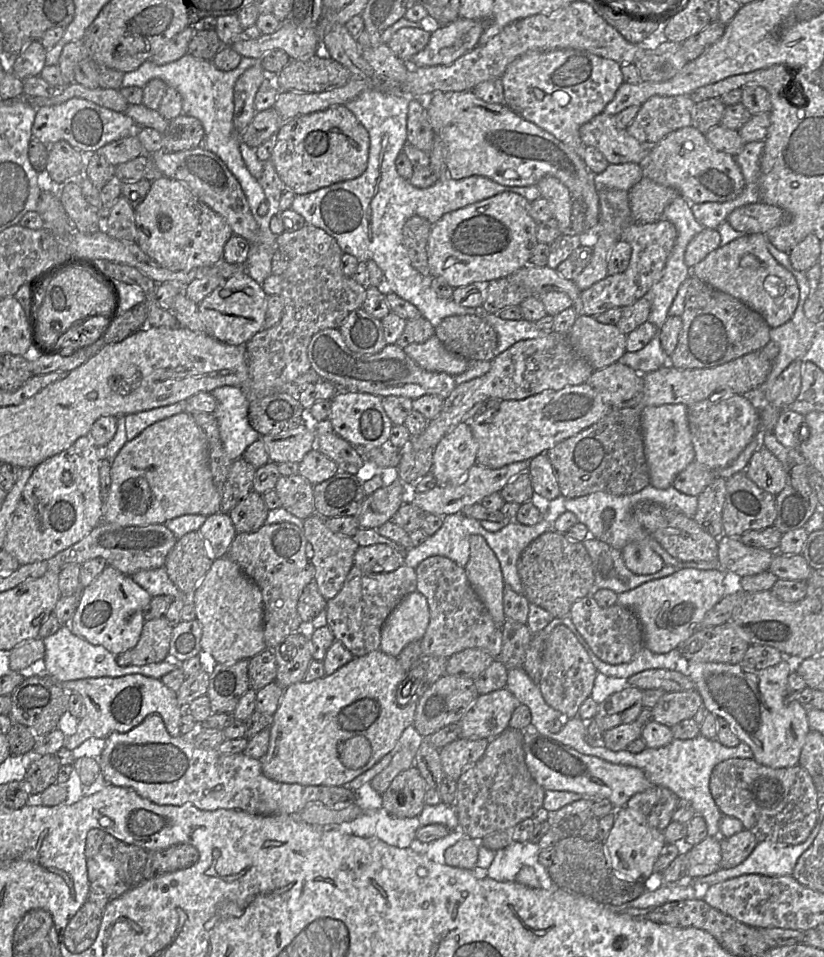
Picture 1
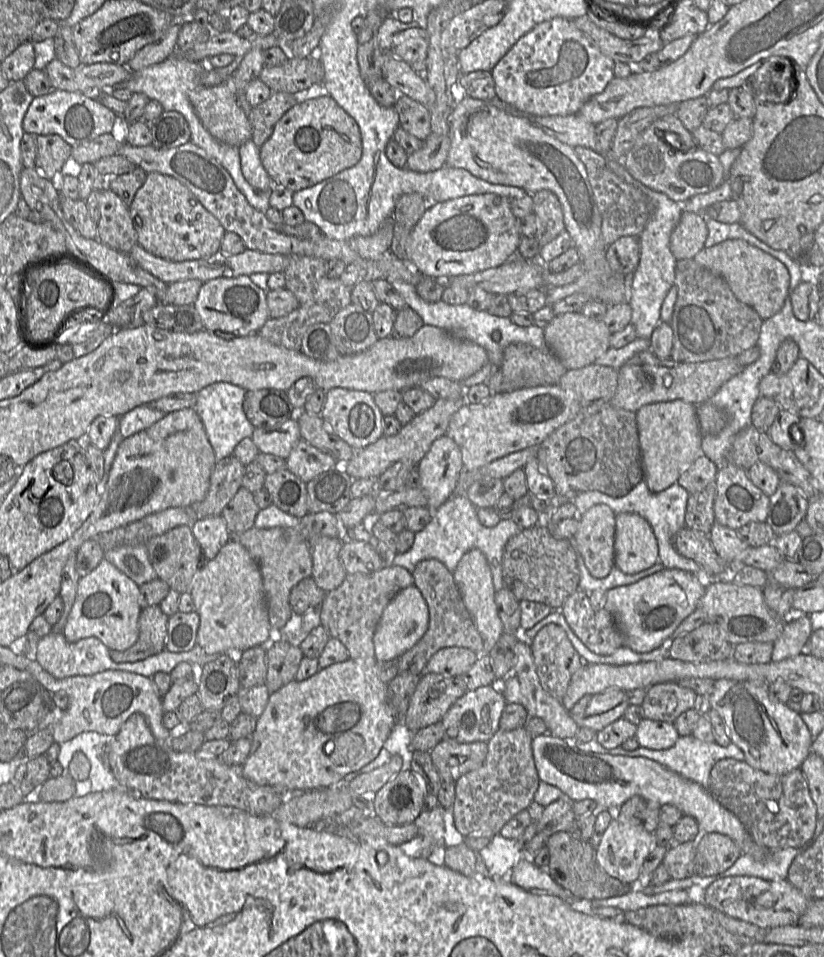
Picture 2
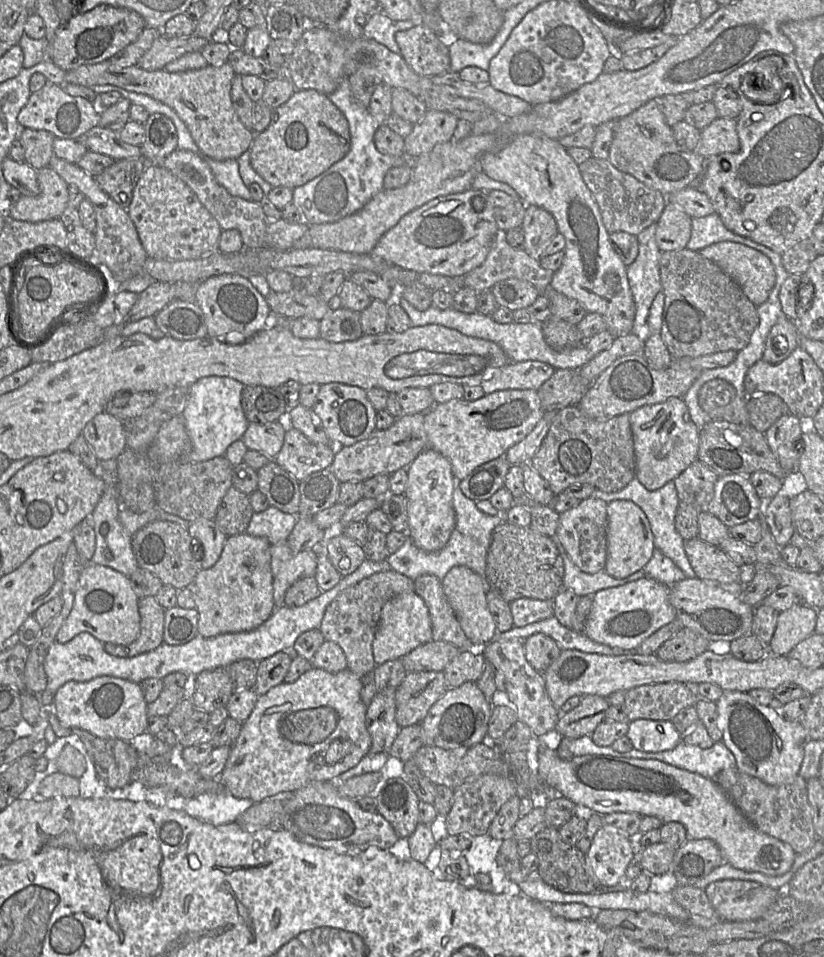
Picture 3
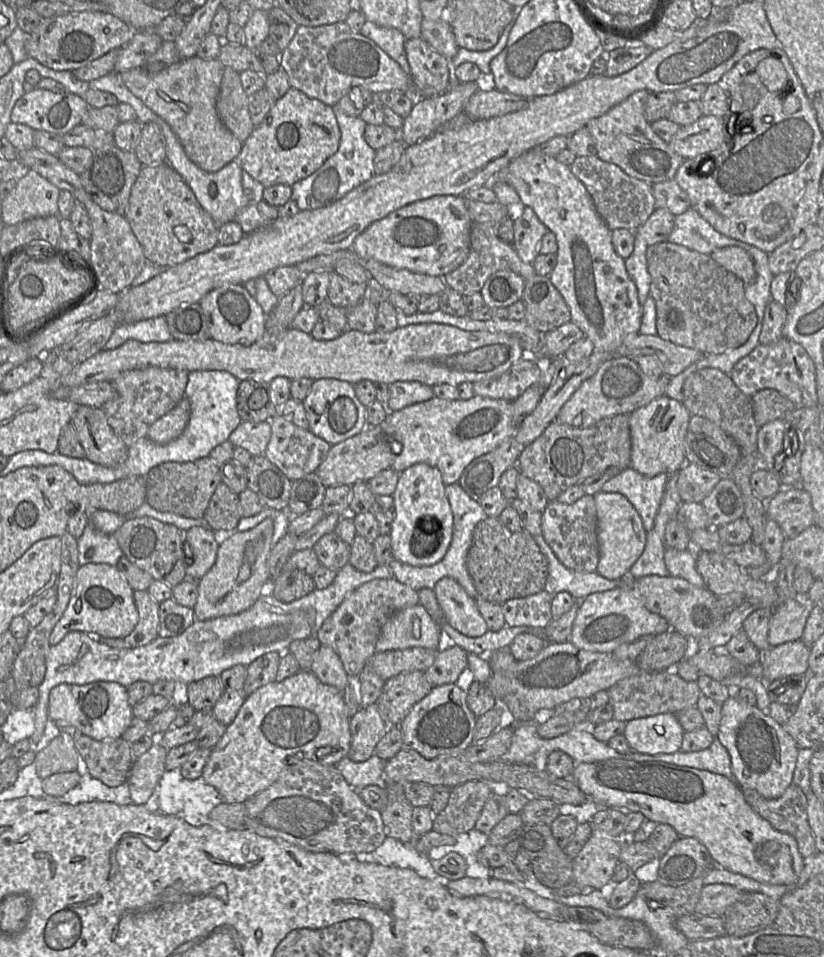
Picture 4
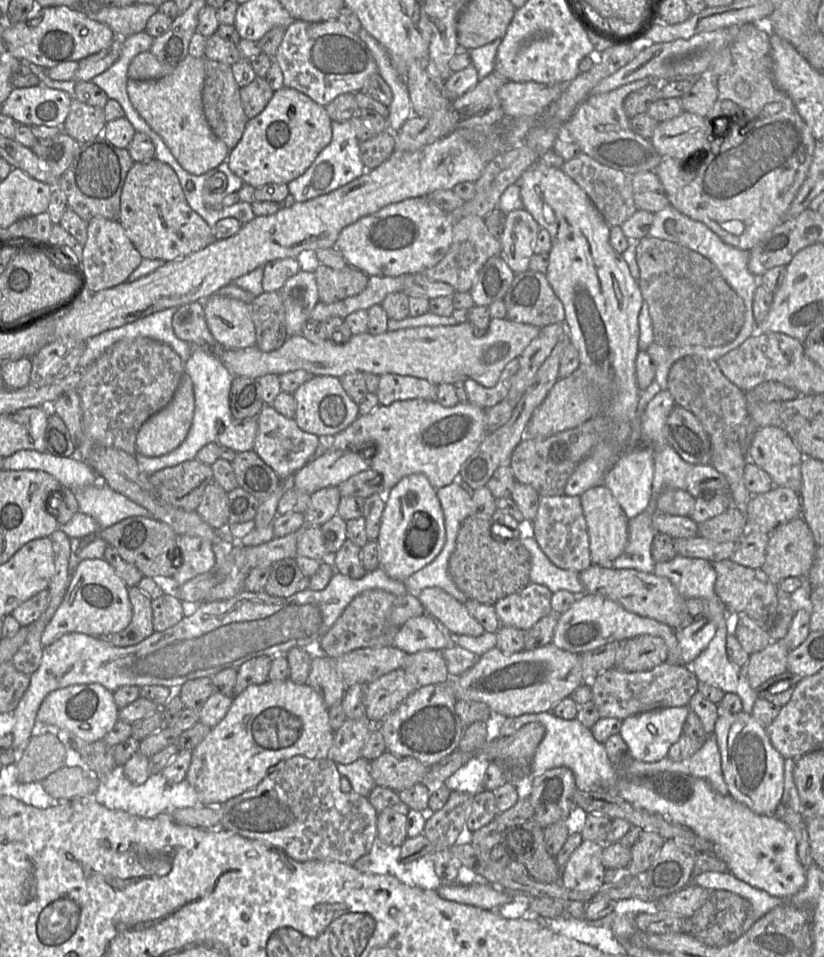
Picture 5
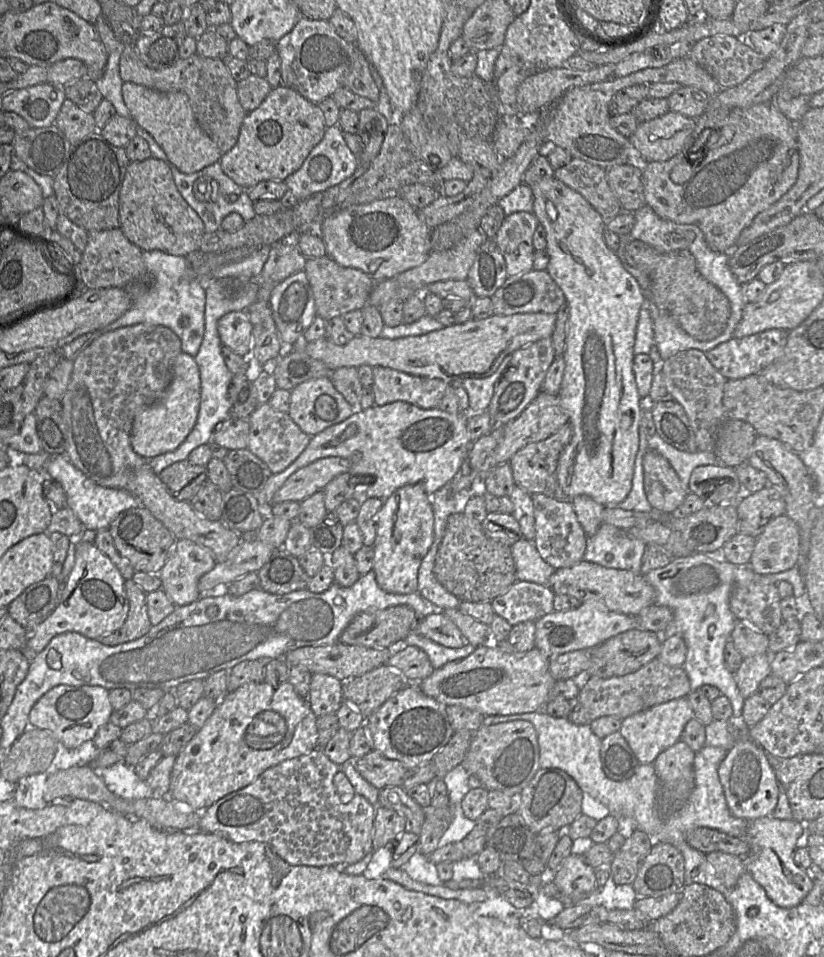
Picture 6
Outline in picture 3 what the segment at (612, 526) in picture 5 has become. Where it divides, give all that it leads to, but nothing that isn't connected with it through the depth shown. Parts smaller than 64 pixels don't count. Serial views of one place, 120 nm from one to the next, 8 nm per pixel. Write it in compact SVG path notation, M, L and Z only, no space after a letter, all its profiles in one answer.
M629 500L607 503L607 559L605 572L623 579L643 569L655 549L654 537L648 518L642 509Z

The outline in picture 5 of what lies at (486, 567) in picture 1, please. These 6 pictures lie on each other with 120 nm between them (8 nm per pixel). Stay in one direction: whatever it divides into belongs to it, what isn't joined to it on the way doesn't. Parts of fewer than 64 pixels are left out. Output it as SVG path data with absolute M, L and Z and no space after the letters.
M438 587L417 594L425 613L439 620L451 633L478 637L486 631L466 606Z

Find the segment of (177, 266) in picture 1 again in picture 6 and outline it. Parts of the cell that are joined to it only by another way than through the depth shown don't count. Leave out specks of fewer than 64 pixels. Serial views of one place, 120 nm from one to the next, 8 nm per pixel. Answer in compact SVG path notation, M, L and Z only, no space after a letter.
M154 157L127 166L119 195L119 221L124 235L142 251L160 250L174 256L186 257L199 250L206 233L201 218L179 193L169 166Z

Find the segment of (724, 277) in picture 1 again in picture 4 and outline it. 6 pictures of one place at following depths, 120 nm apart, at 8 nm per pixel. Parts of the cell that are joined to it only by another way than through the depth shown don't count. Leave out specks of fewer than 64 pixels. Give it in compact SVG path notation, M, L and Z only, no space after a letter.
M728 246L716 249L709 256L721 267L740 278L745 285L755 281L756 271L753 259L744 249Z

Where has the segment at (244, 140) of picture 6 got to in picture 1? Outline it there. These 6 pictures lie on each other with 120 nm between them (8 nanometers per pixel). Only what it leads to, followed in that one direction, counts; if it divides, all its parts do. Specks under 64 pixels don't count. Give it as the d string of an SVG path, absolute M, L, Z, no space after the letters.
M337 105L283 122L273 138L270 161L282 184L295 195L304 195L362 175L369 146L364 126L346 106Z

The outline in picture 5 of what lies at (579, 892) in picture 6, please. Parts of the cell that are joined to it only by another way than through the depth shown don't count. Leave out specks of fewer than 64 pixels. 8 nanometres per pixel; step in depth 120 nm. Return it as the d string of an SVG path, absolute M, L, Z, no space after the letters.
M583 840L581 845L572 853L568 862L561 870L559 879L561 883L567 889L574 891L599 889L604 883L604 873L606 870L601 861L604 846L604 843Z

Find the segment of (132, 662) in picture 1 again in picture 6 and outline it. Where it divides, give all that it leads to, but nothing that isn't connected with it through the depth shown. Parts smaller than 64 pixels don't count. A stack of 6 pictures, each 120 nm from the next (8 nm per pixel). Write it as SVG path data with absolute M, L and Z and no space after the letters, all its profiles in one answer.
M131 579L124 582L129 611L124 624L100 639L107 646L116 646L137 640L148 633L152 624L148 617L147 598L145 593Z

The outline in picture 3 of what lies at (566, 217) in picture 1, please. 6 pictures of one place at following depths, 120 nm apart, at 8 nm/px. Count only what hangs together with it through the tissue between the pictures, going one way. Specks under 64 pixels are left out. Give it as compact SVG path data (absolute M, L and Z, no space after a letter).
M527 205L521 229L524 232L523 249L532 256L537 256L539 251L559 233L552 214L535 205Z

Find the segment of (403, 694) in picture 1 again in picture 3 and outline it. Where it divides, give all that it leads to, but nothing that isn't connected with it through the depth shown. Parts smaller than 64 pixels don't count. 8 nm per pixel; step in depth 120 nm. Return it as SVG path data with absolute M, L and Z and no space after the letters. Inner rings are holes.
M311 668L309 671L302 674L297 681L294 683L282 683L273 688L271 688L267 693L260 695L256 702L256 705L247 718L247 720L242 724L241 732L237 740L233 743L230 749L230 754L226 765L218 777L219 781L222 783L223 788L226 792L230 793L236 798L249 799L254 803L259 803L266 798L273 797L277 794L283 792L294 792L312 782L316 781L332 781L337 780L338 777L355 767L366 755L370 753L370 748L372 744L371 736L367 730L366 726L366 713L367 705L361 699L361 690L363 687L362 678L363 676L358 676L351 672L349 669L337 673L330 673L319 668ZM338 738L349 739L353 744L352 751L345 756L342 760L337 763L328 763L326 758L327 750L332 741Z

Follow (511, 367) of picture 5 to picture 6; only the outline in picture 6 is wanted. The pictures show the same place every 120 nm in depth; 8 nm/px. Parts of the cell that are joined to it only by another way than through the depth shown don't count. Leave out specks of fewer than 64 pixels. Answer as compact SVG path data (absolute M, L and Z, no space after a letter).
M510 355L502 361L495 373L489 377L465 378L461 381L462 386L468 394L469 409L471 413L487 411L495 388L507 369L509 360Z

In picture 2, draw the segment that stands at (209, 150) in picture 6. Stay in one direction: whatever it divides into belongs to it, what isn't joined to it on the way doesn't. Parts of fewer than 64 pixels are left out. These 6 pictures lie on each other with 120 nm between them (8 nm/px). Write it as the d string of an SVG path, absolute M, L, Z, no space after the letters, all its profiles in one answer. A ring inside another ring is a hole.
M57 59L48 63L44 72L54 89L82 93L101 88L111 94L113 85L128 80L133 73L126 65L98 62L70 68ZM233 75L216 86L199 86L189 93L189 100L204 128L221 143L240 147L252 139L252 126L247 113L239 106Z

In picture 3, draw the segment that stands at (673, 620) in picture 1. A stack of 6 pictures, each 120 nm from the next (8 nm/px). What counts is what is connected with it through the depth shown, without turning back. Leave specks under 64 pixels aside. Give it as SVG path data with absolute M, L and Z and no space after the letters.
M648 577L622 586L603 589L593 595L584 634L591 640L612 648L636 649L647 637L676 618L668 594L668 585Z

